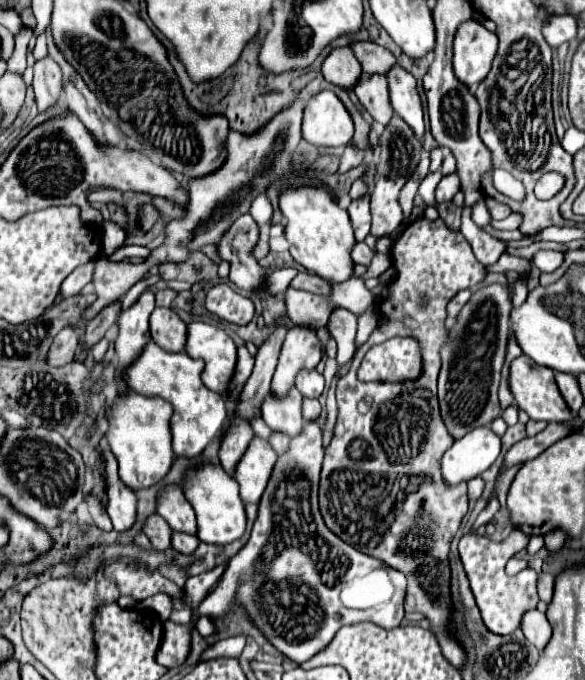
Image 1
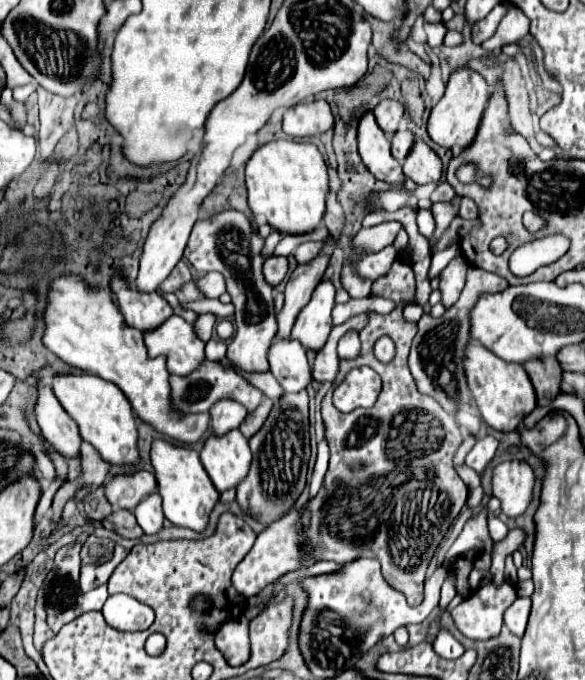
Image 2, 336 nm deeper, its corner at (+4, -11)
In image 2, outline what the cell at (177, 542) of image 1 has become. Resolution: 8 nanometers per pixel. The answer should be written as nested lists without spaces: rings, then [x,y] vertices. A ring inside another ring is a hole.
[[[151,493],[147,499],[139,501],[139,505],[133,509],[133,515],[143,529],[143,533],[153,535],[163,527],[163,509],[161,509],[161,497],[157,493]]]

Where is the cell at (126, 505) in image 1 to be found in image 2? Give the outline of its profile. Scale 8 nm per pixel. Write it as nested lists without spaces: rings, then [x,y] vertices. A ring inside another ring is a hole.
[[[37,381],[37,401],[35,401],[35,417],[41,427],[43,437],[65,457],[79,457],[81,437],[75,427],[75,421],[59,407],[53,391],[43,381]]]

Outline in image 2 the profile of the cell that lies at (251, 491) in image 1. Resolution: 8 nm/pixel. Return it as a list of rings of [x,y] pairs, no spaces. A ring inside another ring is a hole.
[[[239,429],[235,431],[227,431],[225,435],[211,435],[203,449],[201,449],[201,463],[209,475],[209,479],[213,481],[215,489],[221,493],[225,489],[237,487],[239,481],[247,475],[249,465],[251,465],[251,451],[249,451],[249,443],[243,437],[243,433]]]

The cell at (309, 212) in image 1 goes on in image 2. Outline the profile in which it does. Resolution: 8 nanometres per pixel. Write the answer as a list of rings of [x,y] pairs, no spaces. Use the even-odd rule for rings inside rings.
[[[269,141],[261,145],[245,165],[249,191],[249,209],[261,215],[279,231],[307,233],[319,225],[325,213],[325,195],[329,191],[327,165],[319,149],[309,141]]]

